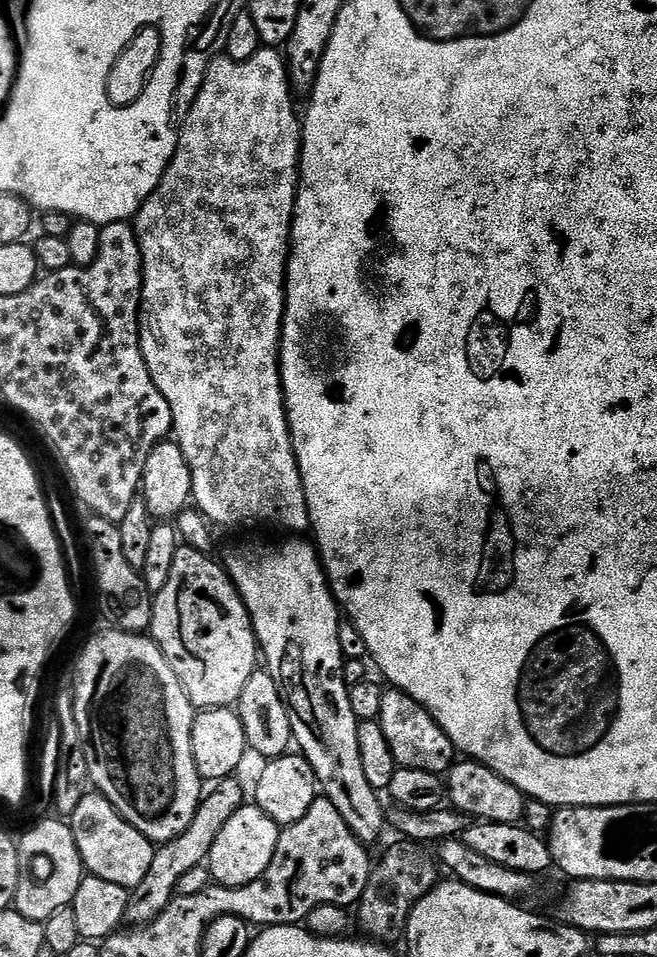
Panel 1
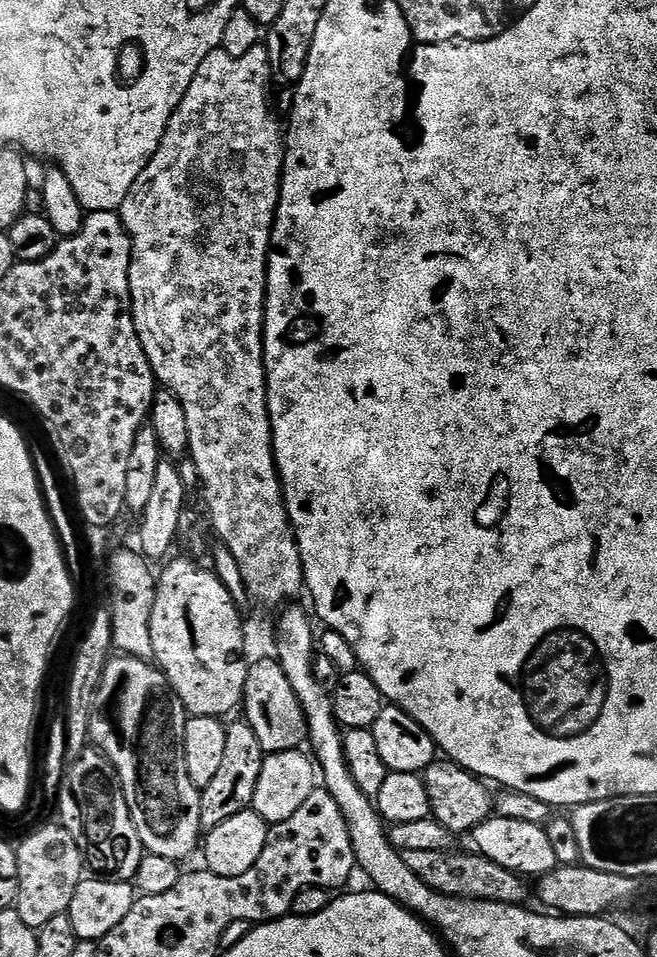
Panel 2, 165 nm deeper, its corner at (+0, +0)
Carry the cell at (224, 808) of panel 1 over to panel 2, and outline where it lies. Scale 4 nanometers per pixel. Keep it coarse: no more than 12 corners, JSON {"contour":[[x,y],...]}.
{"contour":[[247,722],[227,725],[201,829],[249,811],[266,753]]}

